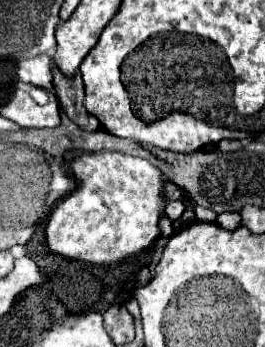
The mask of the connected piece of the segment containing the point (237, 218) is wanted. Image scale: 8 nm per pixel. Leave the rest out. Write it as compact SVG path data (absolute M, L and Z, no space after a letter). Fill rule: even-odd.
M225 211L225 213L217 215L217 223L225 229L237 229L241 225L241 215L235 211Z

